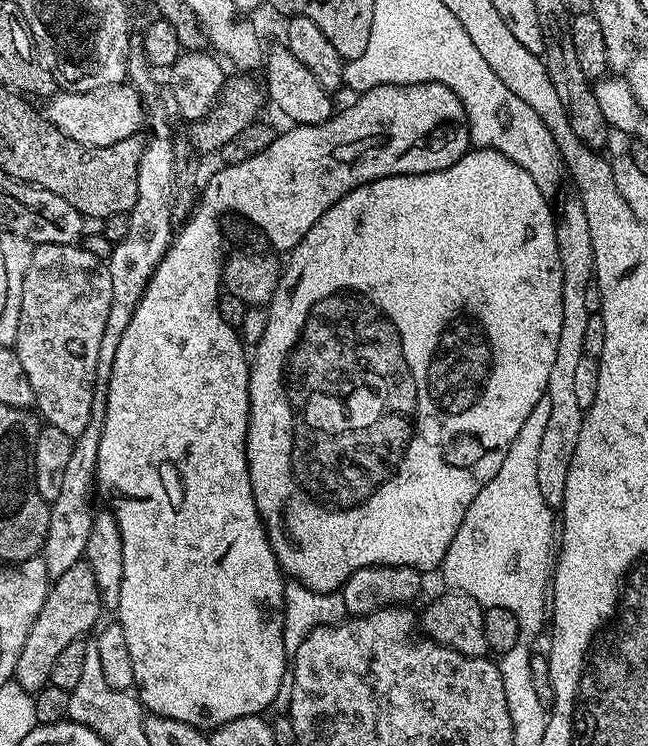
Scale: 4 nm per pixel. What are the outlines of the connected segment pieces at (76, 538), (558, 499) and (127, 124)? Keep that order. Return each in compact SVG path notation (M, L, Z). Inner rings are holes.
M164 120L154 121L152 132L156 136L147 137L142 150L142 158L138 162L138 198L134 202L132 211L128 213L130 230L126 230L126 238L122 238L122 242L111 245L110 255L106 260L110 270L112 297L110 298L110 314L106 314L106 326L102 330L102 346L98 346L98 370L90 422L86 430L82 430L82 434L75 437L70 462L62 478L61 490L58 498L50 504L52 513L48 533L44 539L42 558L46 562L49 581L52 582L62 578L62 574L66 574L70 566L84 560L86 538L90 538L90 526L94 515L94 508L88 505L88 499L91 498L92 492L94 496L98 442L104 425L106 394L110 382L110 370L114 366L114 354L118 351L118 342L122 342L122 334L126 334L126 326L130 326L130 318L134 318L134 310L154 270L162 262L166 250L172 244L174 221L170 190L174 190L173 137L168 136L168 124Z
M571 198L564 204L564 209L559 209L558 219L556 221L556 241L558 242L558 258L562 262L562 330L558 333L558 354L554 354L554 367L550 370L550 382L546 398L550 402L550 418L546 418L546 431L542 434L542 446L538 450L538 490L542 490L542 498L546 498L546 502L553 510L559 509L564 503L564 495L566 494L566 474L570 474L570 458L574 458L574 446L578 446L578 430L582 430L582 422L584 421L585 409L578 406L576 395L574 395L574 373L578 366L578 362L582 362L584 357L584 343L586 342L586 322L589 313L586 310L586 286L590 286L594 282L594 273L596 271L596 263L594 262L594 246L590 238L590 225L586 223L586 210L582 210L579 199Z
M128 82L115 84L113 88L103 88L101 92L65 92L60 90L47 101L49 104L46 119L52 127L62 130L62 134L66 134L68 138L74 138L74 142L87 148L114 146L114 142L122 142L141 131L139 128L144 124L144 108L140 105L139 95L141 96L141 93Z

